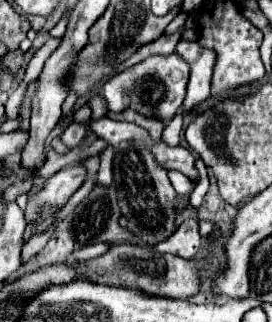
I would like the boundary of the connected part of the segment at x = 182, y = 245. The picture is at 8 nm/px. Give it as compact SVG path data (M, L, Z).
M184 220L180 228L156 246L156 252L170 252L180 258L192 258L200 248L199 220Z

